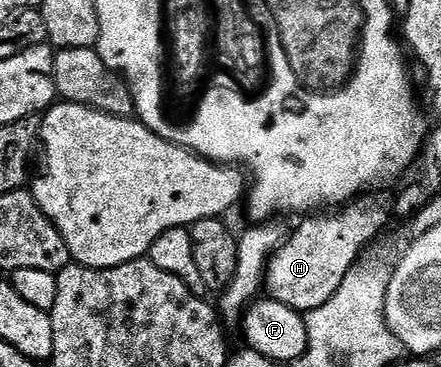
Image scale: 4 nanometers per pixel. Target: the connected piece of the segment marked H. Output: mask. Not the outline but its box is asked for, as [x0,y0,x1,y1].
[264,197,389,312]

